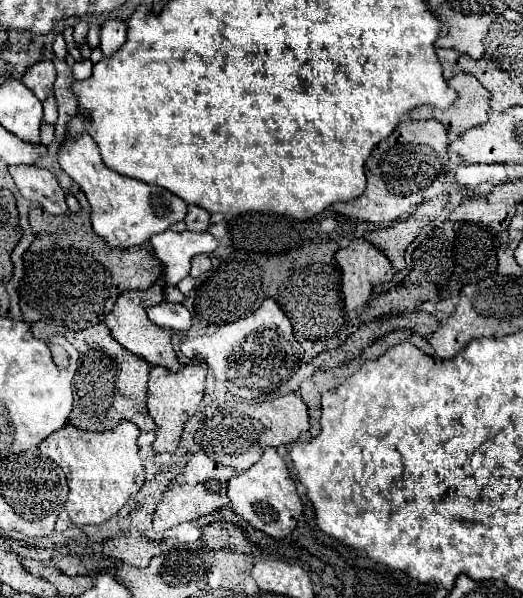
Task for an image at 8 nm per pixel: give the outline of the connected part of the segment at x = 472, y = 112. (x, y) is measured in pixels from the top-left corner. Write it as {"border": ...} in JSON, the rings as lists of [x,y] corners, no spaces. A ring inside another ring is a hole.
{"border":[[[456,73],[452,77],[450,87],[458,93],[458,101],[450,105],[444,113],[440,109],[434,109],[432,105],[424,105],[420,109],[414,109],[410,113],[412,119],[438,119],[440,123],[448,125],[454,137],[460,137],[464,131],[478,127],[488,121],[490,117],[490,93],[480,85],[480,81],[474,75],[468,73]]]}

